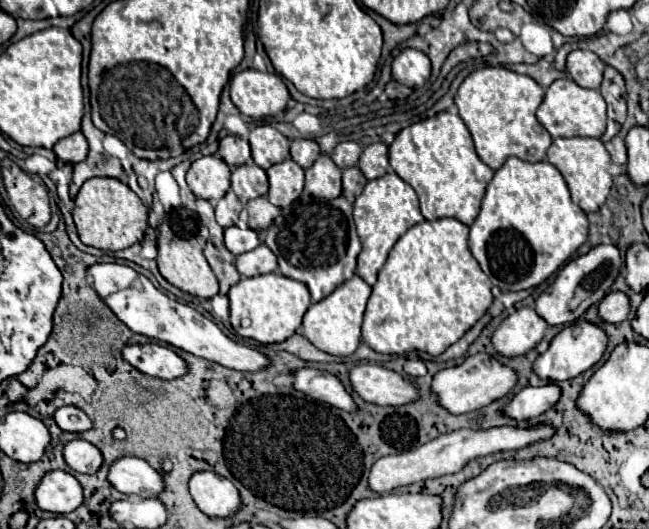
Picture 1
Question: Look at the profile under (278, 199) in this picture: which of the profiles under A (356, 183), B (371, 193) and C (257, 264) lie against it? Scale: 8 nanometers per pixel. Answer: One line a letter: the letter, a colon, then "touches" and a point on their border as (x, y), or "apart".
A: apart
B: apart
C: apart

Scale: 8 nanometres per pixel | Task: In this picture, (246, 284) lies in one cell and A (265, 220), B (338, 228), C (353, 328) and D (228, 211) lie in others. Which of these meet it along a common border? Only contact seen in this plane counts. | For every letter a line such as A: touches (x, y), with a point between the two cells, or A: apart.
A: apart
B: touches (298, 281)
C: touches (302, 317)
D: apart

